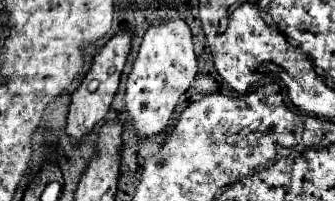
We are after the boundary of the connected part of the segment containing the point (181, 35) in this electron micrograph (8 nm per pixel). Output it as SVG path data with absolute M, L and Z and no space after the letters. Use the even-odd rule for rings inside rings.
M183 18L153 20L143 36L133 70L127 76L125 106L133 118L139 136L153 136L161 132L177 106L181 94L197 76L197 56L193 50L193 34Z

